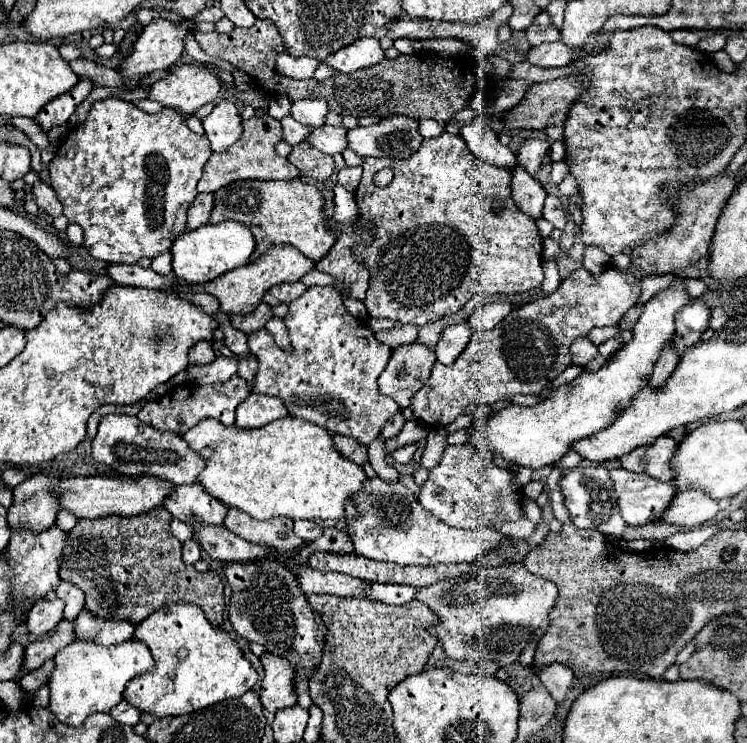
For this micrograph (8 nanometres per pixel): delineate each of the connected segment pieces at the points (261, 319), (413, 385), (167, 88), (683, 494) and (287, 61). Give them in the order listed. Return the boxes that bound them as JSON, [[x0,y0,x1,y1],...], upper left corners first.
[[230,303,272,333],[378,343,436,409],[148,65,220,115],[658,491,730,527],[278,53,314,79]]

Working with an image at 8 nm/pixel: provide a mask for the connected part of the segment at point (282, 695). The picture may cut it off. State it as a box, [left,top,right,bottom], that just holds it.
[260,653,296,713]

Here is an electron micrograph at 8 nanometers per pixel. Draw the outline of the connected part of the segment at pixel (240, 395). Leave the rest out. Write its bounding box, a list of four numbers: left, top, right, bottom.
[138,375,250,433]

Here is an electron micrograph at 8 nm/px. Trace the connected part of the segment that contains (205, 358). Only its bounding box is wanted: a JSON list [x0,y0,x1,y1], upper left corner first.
[188,343,214,367]

